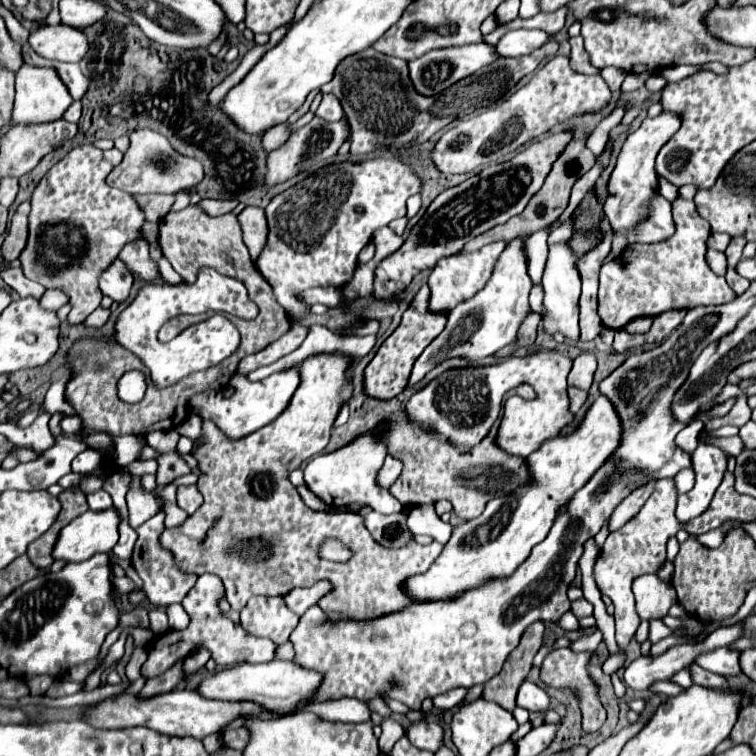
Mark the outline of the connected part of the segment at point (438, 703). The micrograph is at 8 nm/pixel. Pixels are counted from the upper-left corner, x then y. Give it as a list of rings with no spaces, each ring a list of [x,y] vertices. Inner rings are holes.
[[[451,689],[449,693],[441,693],[441,695],[433,697],[433,707],[441,709],[441,711],[449,711],[449,709],[457,707],[465,695],[467,695],[467,689]]]

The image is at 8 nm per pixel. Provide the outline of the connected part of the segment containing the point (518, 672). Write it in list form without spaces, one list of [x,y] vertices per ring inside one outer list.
[[[537,621],[533,623],[527,633],[523,633],[523,641],[511,651],[511,657],[503,663],[503,669],[491,677],[483,685],[483,699],[493,701],[501,705],[507,711],[513,711],[515,705],[515,693],[519,685],[525,681],[529,669],[533,667],[533,657],[543,645],[543,633],[545,633],[545,623]]]

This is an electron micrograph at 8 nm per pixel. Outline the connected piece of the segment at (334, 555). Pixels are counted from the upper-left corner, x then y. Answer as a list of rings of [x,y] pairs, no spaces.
[[[327,539],[323,545],[319,545],[319,553],[317,553],[321,559],[327,559],[327,561],[349,561],[353,557],[353,553],[343,547],[343,543],[337,539]]]

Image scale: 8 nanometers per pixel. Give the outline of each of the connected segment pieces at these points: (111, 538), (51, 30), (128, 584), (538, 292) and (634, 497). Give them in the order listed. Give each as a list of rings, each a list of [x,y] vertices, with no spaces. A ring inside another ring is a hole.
[[[115,507],[105,511],[87,511],[71,521],[61,533],[53,549],[53,559],[85,561],[95,553],[109,553],[117,541],[121,515]]]
[[[63,23],[55,27],[41,25],[39,29],[31,31],[29,43],[35,53],[49,61],[79,63],[89,51],[89,41],[85,33]]]
[[[127,576],[113,577],[112,584],[118,589],[121,595],[128,594],[136,589],[134,582]]]
[[[533,285],[533,289],[531,289],[531,297],[529,297],[529,305],[531,305],[531,309],[535,311],[535,313],[539,313],[539,315],[543,315],[543,289],[541,289],[541,285]]]
[[[649,481],[649,485],[643,485],[643,489],[635,489],[635,493],[631,493],[631,497],[625,497],[625,501],[615,509],[615,513],[609,519],[609,531],[617,531],[619,527],[623,527],[629,519],[635,517],[635,513],[641,511],[643,503],[647,501],[647,497],[651,495],[655,481]]]

